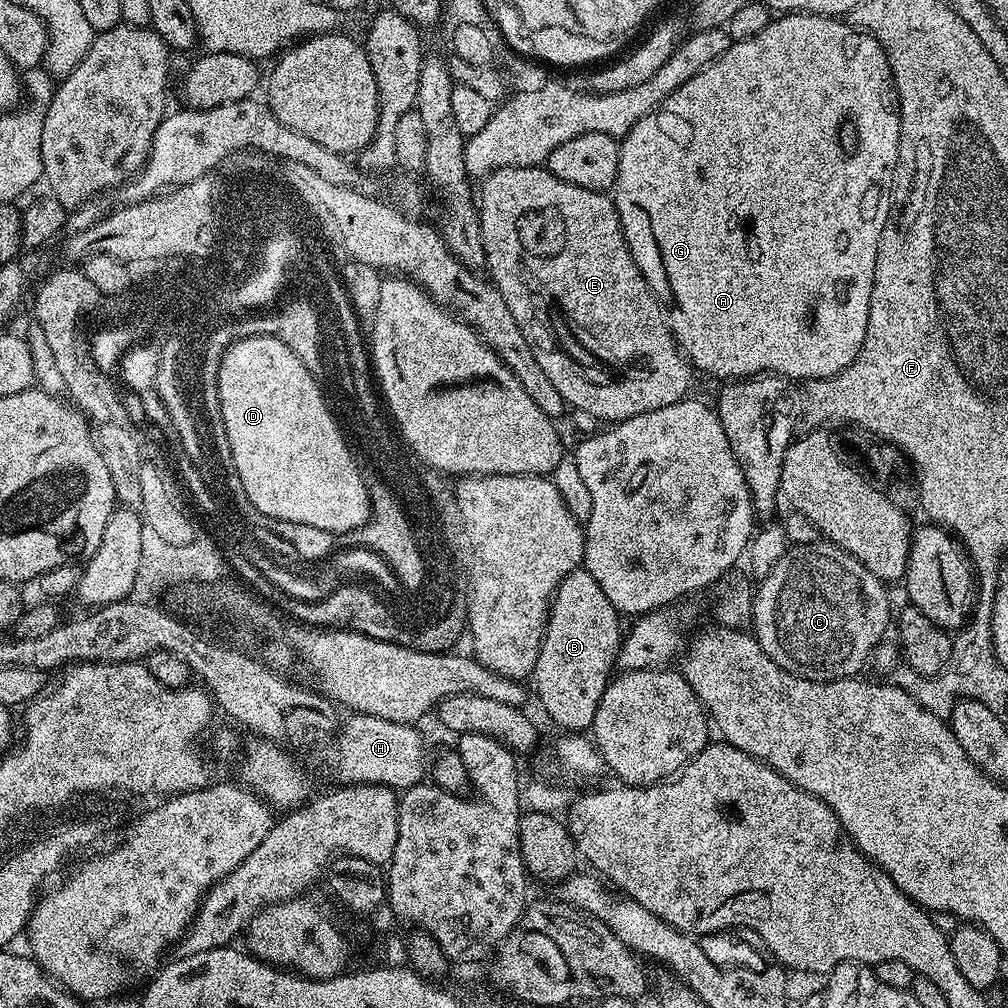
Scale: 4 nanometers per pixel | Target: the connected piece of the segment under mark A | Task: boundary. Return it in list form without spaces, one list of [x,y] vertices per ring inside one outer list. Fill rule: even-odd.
[[[794,12],[791,14],[780,14],[775,18],[769,19],[766,30],[762,30],[758,34],[754,34],[754,38],[746,38],[745,40],[737,40],[731,44],[726,50],[726,54],[722,54],[722,58],[718,58],[714,62],[710,62],[710,66],[706,66],[698,74],[694,74],[688,82],[682,82],[680,86],[672,94],[667,96],[665,100],[657,105],[652,112],[641,117],[632,129],[626,133],[619,141],[620,153],[618,154],[618,174],[616,182],[610,189],[610,197],[616,204],[618,218],[621,222],[621,229],[624,231],[625,240],[629,246],[629,252],[633,256],[634,262],[637,264],[638,270],[641,272],[642,264],[646,264],[646,260],[642,260],[642,252],[648,252],[646,248],[642,250],[642,242],[652,240],[652,228],[646,230],[648,222],[650,222],[650,212],[664,212],[666,216],[672,216],[670,212],[676,212],[674,208],[678,208],[678,212],[682,210],[688,216],[694,216],[696,220],[692,222],[700,222],[700,228],[704,224],[704,232],[706,232],[706,242],[710,240],[710,244],[706,246],[708,252],[704,252],[706,260],[706,280],[708,284],[648,284],[650,290],[654,293],[657,300],[660,301],[661,309],[666,313],[668,322],[668,331],[680,346],[680,351],[684,353],[689,364],[697,373],[705,372],[708,376],[721,376],[721,381],[728,382],[733,378],[747,378],[750,376],[758,376],[761,374],[775,374],[777,376],[787,376],[793,382],[811,382],[813,380],[825,380],[834,374],[838,374],[846,366],[850,366],[850,362],[854,362],[854,358],[862,350],[862,342],[866,338],[866,330],[868,329],[868,315],[870,314],[870,298],[872,297],[872,287],[874,286],[874,270],[876,269],[876,255],[878,254],[878,246],[880,239],[884,233],[884,227],[890,223],[892,214],[892,189],[896,178],[896,163],[900,161],[900,106],[896,99],[896,83],[892,80],[892,71],[888,65],[886,54],[882,50],[882,46],[873,38],[867,30],[861,30],[851,23],[845,22],[840,18],[830,16],[813,16],[810,12]]]

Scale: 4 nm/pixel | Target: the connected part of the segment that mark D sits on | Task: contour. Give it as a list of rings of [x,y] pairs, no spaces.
[[[241,336],[239,339],[231,341],[223,349],[221,358],[220,373],[217,378],[218,394],[220,395],[220,418],[224,420],[224,429],[228,432],[230,450],[233,454],[233,462],[237,466],[238,476],[242,480],[242,487],[246,490],[246,495],[250,502],[258,510],[268,515],[270,518],[285,519],[286,522],[305,523],[306,526],[318,527],[329,534],[335,532],[348,532],[351,528],[360,530],[369,519],[369,500],[367,488],[364,480],[360,476],[360,471],[354,463],[354,452],[349,447],[349,441],[345,433],[340,433],[340,428],[336,425],[334,417],[328,413],[328,404],[324,401],[324,396],[320,393],[321,385],[315,376],[308,372],[308,368],[297,358],[278,338],[273,336]]]

